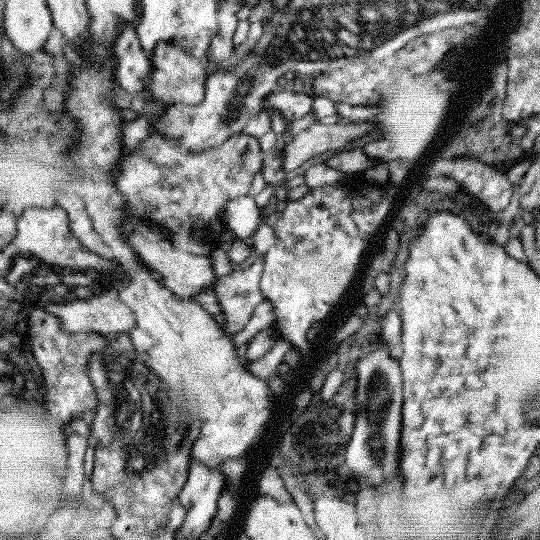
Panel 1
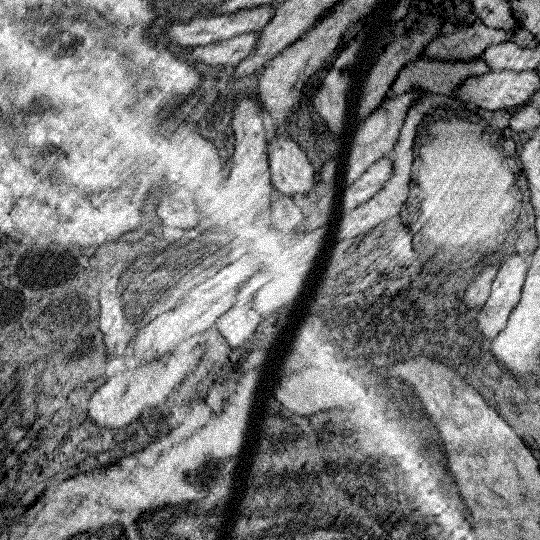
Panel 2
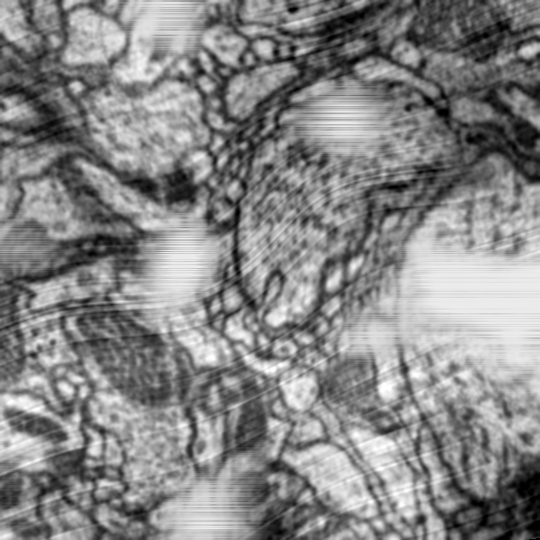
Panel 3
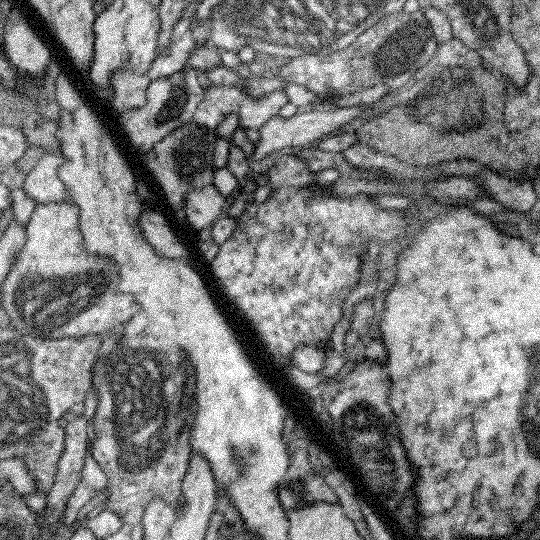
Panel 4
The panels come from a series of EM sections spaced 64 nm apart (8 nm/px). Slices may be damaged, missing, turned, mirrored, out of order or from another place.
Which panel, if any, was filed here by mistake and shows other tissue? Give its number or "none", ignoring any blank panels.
2

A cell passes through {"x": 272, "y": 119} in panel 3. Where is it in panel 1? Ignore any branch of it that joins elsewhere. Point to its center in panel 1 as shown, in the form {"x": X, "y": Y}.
{"x": 299, "y": 193}

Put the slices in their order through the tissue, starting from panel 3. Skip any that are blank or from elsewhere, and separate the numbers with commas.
3, 1, 4

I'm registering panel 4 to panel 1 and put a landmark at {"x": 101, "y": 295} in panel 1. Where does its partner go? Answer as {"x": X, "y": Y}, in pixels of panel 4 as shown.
{"x": 96, "y": 296}

